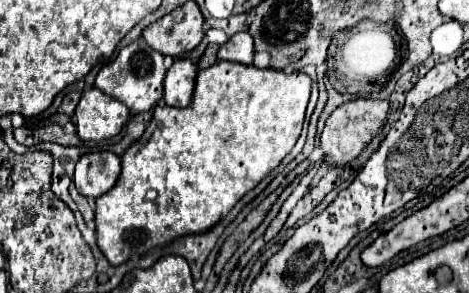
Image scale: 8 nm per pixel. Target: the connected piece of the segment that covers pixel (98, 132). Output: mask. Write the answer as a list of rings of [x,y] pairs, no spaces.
[[[97,88],[83,92],[81,102],[73,114],[73,122],[81,140],[113,138],[123,130],[129,118],[131,112],[123,102],[113,100]]]

